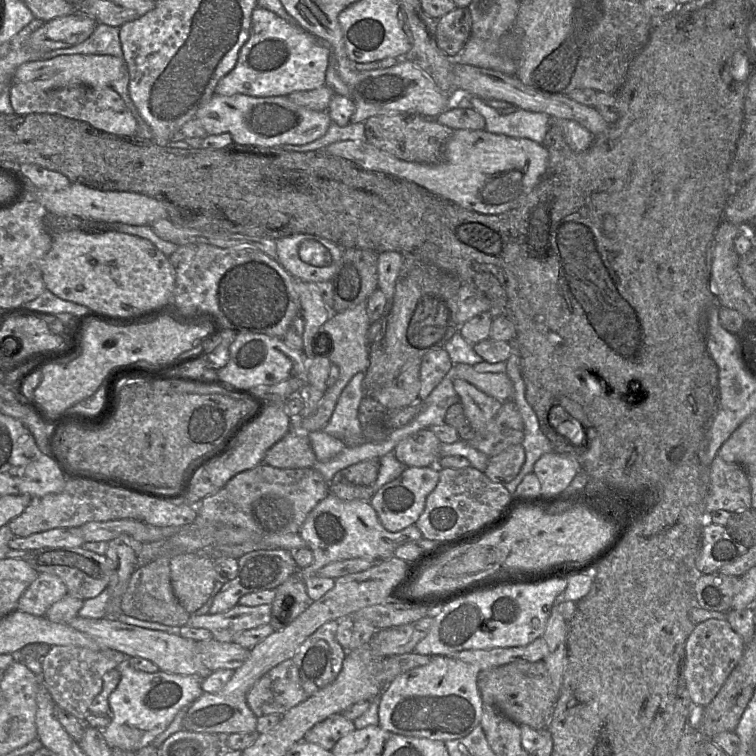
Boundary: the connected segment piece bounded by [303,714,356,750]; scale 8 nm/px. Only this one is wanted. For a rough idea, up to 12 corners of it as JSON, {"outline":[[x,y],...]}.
{"outline":[[333,714],[310,728],[303,741],[332,750],[355,729],[353,721]]}

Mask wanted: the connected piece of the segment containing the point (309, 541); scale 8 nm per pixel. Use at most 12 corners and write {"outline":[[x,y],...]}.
{"outline":[[331,493],[299,534],[307,575],[354,558],[388,560],[423,538],[415,524],[382,526],[370,501]]}

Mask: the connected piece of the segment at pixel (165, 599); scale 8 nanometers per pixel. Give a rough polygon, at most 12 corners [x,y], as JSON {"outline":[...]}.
{"outline":[[169,557],[132,573],[123,614],[181,628]]}

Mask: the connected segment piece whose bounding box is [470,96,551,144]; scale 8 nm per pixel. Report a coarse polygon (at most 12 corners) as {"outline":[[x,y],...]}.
{"outline":[[477,96],[487,131],[543,143],[551,119],[517,109],[501,115]]}

